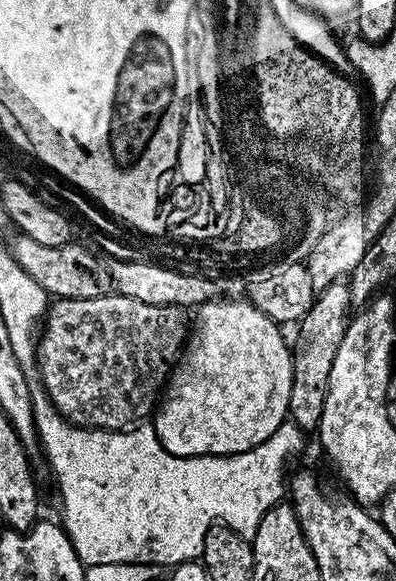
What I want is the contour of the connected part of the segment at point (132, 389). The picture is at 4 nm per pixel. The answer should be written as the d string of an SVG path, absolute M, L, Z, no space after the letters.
M117 292L101 294L95 298L60 298L49 307L45 315L44 323L46 327L41 327L41 338L104 338L98 340L98 348L94 344L90 346L92 354L80 354L76 364L70 360L68 370L64 370L64 376L60 376L58 382L42 382L52 400L52 404L65 416L66 421L74 426L86 426L89 430L128 430L139 424L145 423L153 415L160 402L160 395L169 379L170 371L174 369L184 347L188 341L188 330L186 334L186 314L187 311L181 306L161 306L160 304L144 304L144 300L132 300L128 296Z

